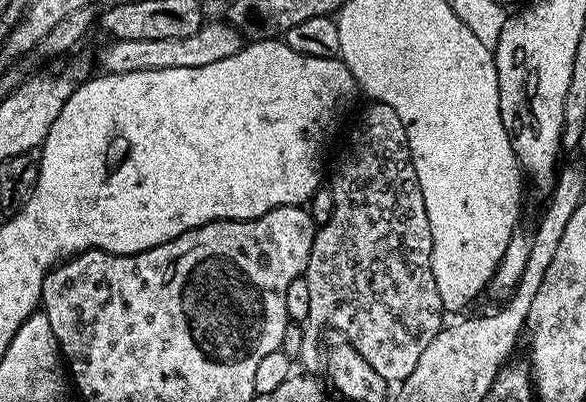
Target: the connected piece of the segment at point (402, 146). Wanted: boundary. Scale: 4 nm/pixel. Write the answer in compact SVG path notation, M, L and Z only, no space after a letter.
M376 101L368 104L361 111L361 116L353 123L353 128L349 131L349 136L345 139L345 148L337 155L337 176L334 177L333 183L328 184L329 192L334 201L334 208L331 209L331 221L320 224L313 238L311 245L311 257L307 257L304 278L307 281L307 290L311 297L311 309L309 317L304 324L303 343L299 363L305 369L313 369L318 366L322 358L323 351L321 347L321 327L334 327L337 331L342 331L344 338L361 354L363 361L379 373L379 377L390 381L400 381L406 379L415 369L419 362L419 357L427 345L431 345L433 338L441 332L443 326L443 308L441 298L439 297L439 288L435 285L435 273L433 272L433 242L431 241L431 221L427 221L427 205L423 205L423 189L419 189L419 177L415 173L413 158L409 155L409 146L407 145L407 133L403 129L403 121L399 121L395 109L386 103Z

